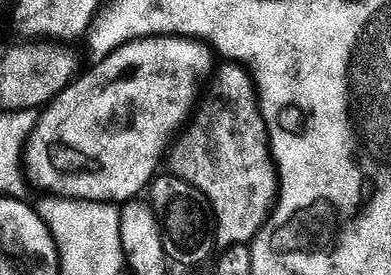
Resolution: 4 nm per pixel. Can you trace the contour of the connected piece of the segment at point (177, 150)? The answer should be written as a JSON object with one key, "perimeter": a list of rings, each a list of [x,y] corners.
{"perimeter":[[[224,63],[215,70],[210,84],[199,98],[194,116],[179,130],[166,153],[167,172],[182,179],[187,185],[199,189],[214,218],[214,241],[220,247],[248,245],[255,241],[276,204],[280,178],[272,160],[272,146],[268,144],[268,128],[260,114],[260,98],[256,95],[256,82],[252,74],[239,63]]]}

